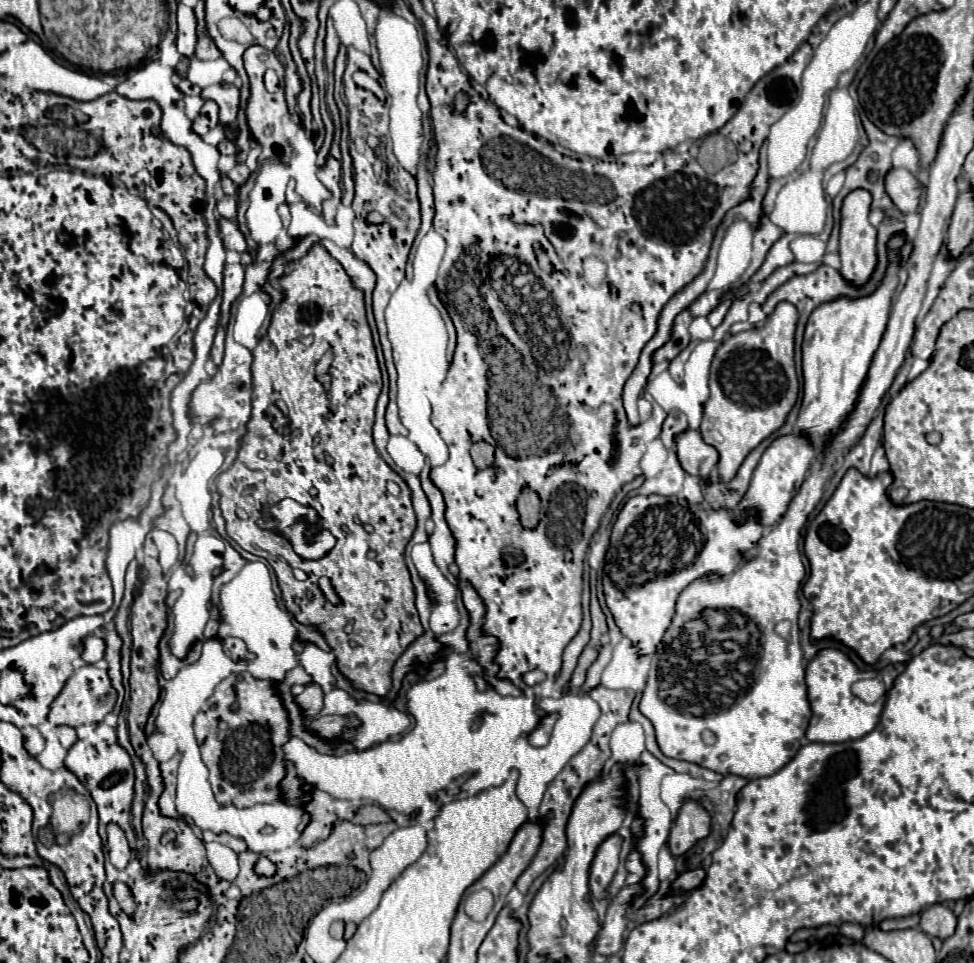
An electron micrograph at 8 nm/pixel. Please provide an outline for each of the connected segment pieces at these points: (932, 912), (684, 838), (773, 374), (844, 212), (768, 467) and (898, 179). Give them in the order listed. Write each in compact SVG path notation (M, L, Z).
M931 905L929 909L925 909L921 913L921 925L919 927L929 937L947 939L955 933L955 925L957 925L957 917L947 909L947 905Z
M687 801L681 811L679 817L673 823L673 829L669 833L669 851L673 857L681 857L685 855L697 841L705 839L709 835L709 811L705 811L703 807L699 807L699 803L695 801Z
M783 301L767 317L765 327L731 335L713 357L709 389L711 397L703 407L701 435L707 445L719 451L719 475L723 483L735 479L745 457L769 435L783 427L799 393L793 361L793 335L797 309Z
M855 189L851 191L841 207L841 237L839 237L839 255L841 255L841 275L851 283L853 287L863 287L875 267L877 267L877 229L869 223L869 205L871 205L871 195L869 191Z
M787 435L787 437L773 441L771 447L763 453L763 457L753 473L751 485L749 485L745 497L741 499L739 507L733 513L735 523L739 523L739 525L747 523L749 511L755 511L755 517L763 527L775 525L785 515L791 499L797 495L799 487L803 485L803 479L807 477L813 455L815 455L815 449L807 443L807 439L803 435Z
M891 169L885 177L885 189L901 213L919 211L919 203L925 187L907 169Z

